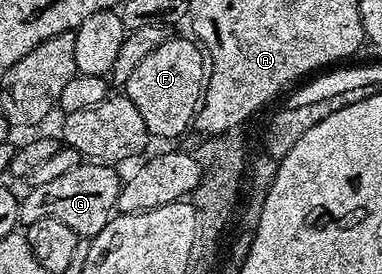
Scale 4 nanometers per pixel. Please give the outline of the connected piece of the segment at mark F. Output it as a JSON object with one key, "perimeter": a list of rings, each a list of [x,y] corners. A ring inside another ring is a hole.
{"perimeter":[[[171,36],[148,59],[142,63],[126,80],[125,96],[140,111],[140,119],[144,119],[146,132],[154,137],[178,137],[187,128],[191,128],[194,115],[204,92],[204,82],[208,76],[208,61],[197,40],[189,36]]]}

